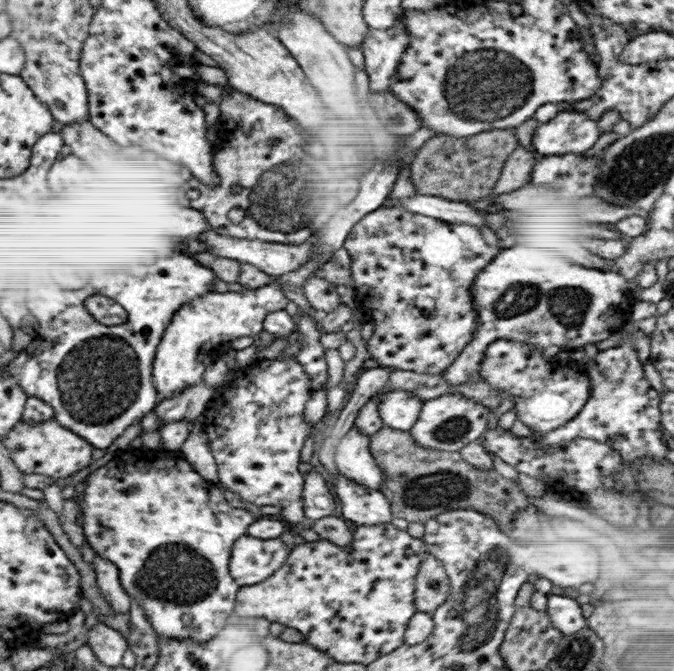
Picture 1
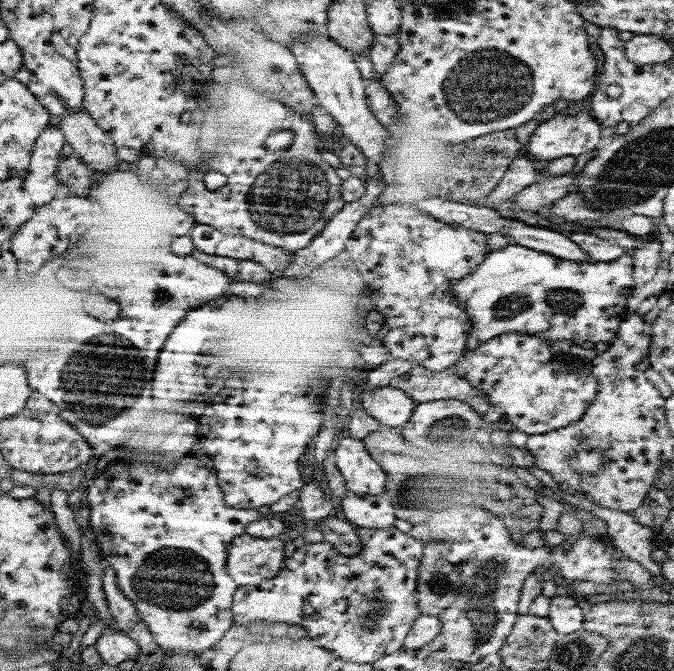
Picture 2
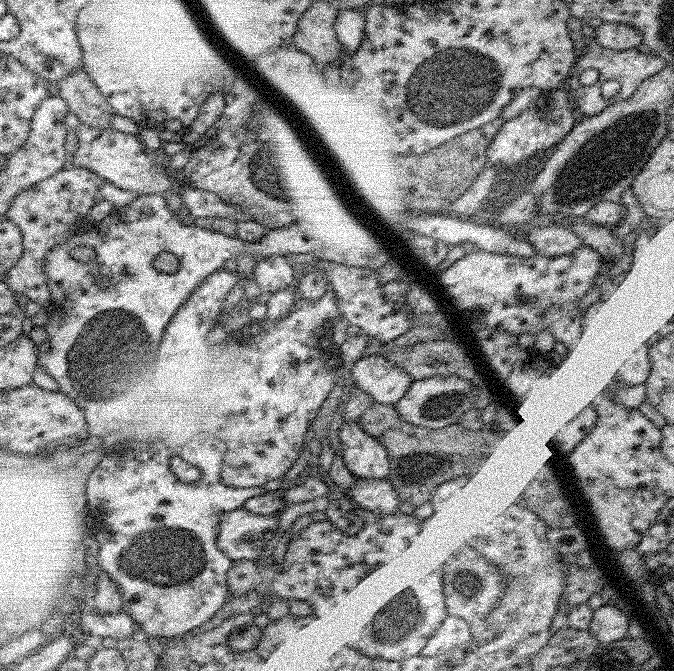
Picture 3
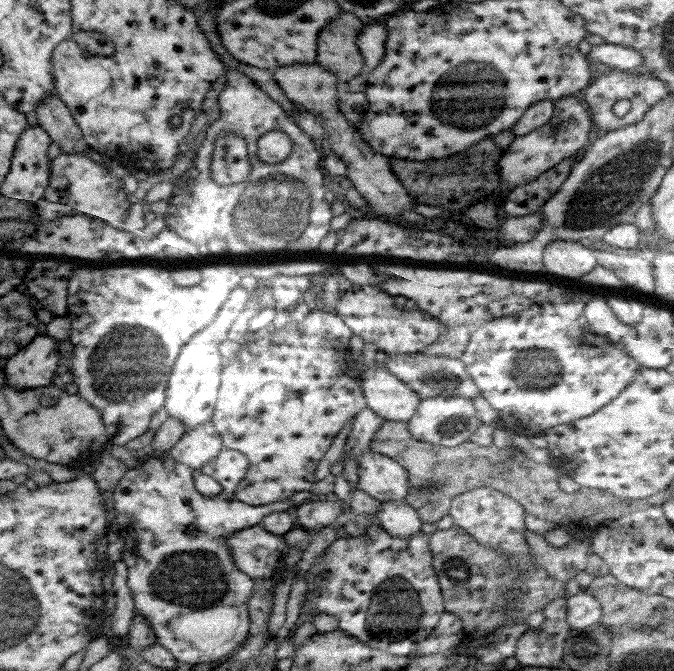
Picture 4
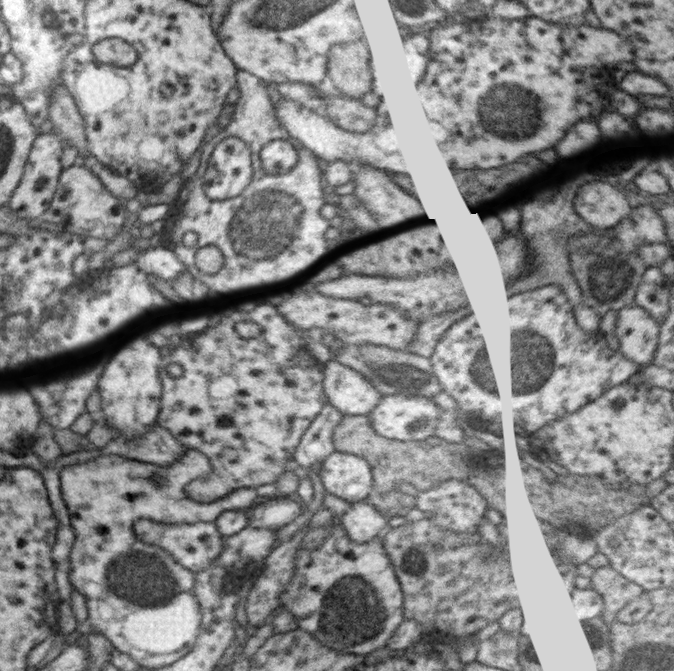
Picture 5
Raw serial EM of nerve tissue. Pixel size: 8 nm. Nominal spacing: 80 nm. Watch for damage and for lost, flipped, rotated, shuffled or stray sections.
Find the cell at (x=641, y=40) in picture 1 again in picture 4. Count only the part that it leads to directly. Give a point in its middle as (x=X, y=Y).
(x=619, y=57)

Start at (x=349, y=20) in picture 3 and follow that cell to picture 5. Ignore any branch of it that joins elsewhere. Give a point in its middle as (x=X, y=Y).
(x=413, y=56)

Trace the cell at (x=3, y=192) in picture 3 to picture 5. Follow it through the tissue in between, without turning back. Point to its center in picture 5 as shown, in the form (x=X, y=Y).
(x=32, y=198)

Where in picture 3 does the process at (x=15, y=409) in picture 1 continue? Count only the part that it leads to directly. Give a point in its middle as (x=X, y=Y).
(x=12, y=367)

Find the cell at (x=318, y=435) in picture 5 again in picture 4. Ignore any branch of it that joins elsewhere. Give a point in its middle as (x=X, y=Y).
(x=367, y=423)

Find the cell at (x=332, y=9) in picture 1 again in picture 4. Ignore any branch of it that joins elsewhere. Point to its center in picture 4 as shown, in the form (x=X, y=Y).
(x=338, y=48)

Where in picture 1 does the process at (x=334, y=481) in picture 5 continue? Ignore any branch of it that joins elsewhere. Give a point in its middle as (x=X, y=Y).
(x=353, y=456)

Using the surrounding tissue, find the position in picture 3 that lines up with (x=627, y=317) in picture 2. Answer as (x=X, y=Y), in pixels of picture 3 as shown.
(x=588, y=313)

